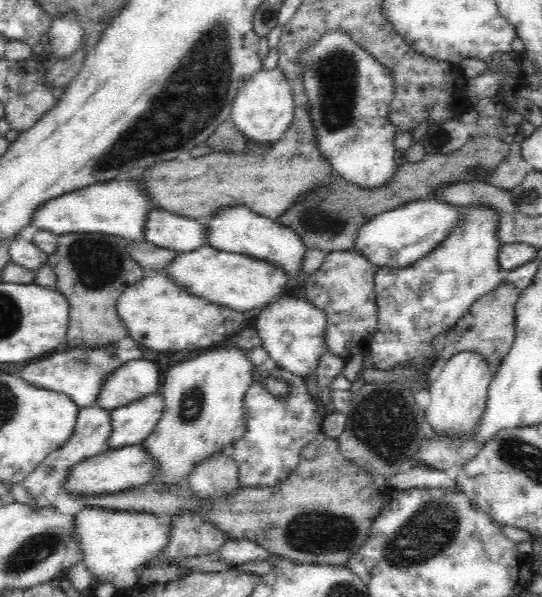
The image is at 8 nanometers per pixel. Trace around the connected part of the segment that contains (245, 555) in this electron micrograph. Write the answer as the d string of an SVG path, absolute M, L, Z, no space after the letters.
M229 540L215 555L216 559L225 562L229 567L242 566L247 562L264 561L277 557L277 555L253 541L238 540Z

